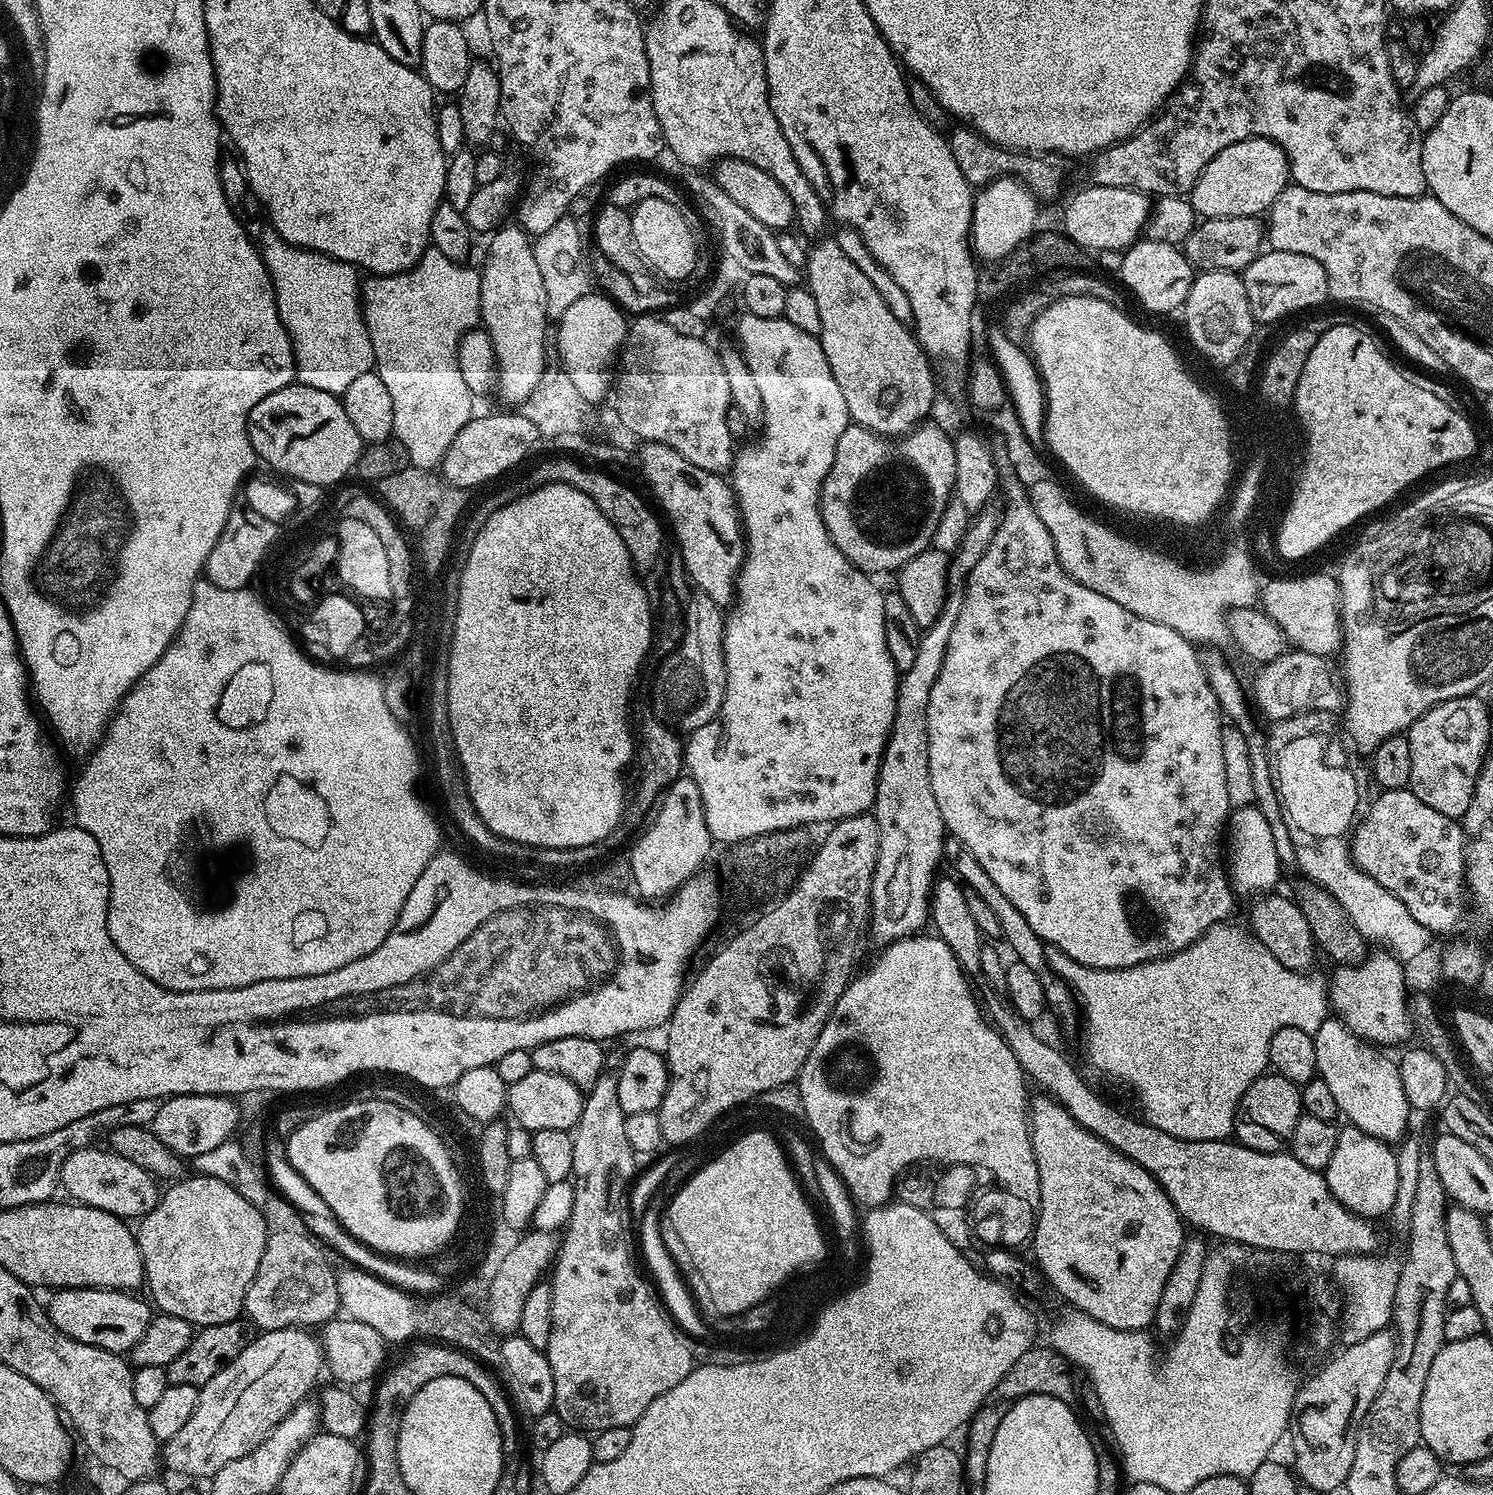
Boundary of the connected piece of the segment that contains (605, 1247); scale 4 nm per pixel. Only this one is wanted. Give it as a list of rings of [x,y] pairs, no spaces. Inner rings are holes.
[[[605,1070],[600,1073],[598,1082],[594,1082],[592,1089],[587,1091],[580,1121],[576,1123],[572,1132],[572,1141],[574,1142],[572,1176],[575,1183],[573,1212],[563,1229],[560,1251],[556,1254],[554,1267],[550,1272],[552,1329],[550,1330],[550,1342],[546,1349],[546,1355],[550,1362],[550,1370],[554,1370],[554,1410],[563,1418],[569,1429],[583,1430],[588,1434],[595,1434],[607,1428],[627,1428],[635,1424],[636,1419],[646,1410],[646,1406],[650,1406],[650,1402],[654,1402],[654,1398],[666,1394],[666,1390],[670,1390],[674,1386],[678,1386],[678,1382],[682,1382],[682,1378],[689,1376],[694,1367],[692,1348],[688,1345],[689,1337],[681,1331],[676,1321],[672,1319],[671,1314],[664,1307],[664,1302],[660,1299],[657,1289],[649,1283],[645,1273],[643,1271],[640,1273],[636,1269],[636,1260],[632,1257],[632,1248],[634,1252],[634,1219],[629,1208],[629,1193],[638,1176],[638,1167],[636,1168],[638,1154],[634,1150],[630,1150],[630,1141],[626,1139],[624,1118],[624,1111],[621,1104],[618,1103],[618,1075],[615,1071]]]

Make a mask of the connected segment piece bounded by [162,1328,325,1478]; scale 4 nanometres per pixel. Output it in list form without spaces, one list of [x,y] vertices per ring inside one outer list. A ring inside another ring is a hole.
[[[283,1328],[263,1331],[253,1341],[245,1343],[238,1357],[223,1367],[213,1378],[200,1386],[198,1405],[194,1414],[174,1438],[165,1441],[162,1462],[174,1472],[184,1476],[211,1478],[229,1462],[245,1457],[256,1449],[269,1434],[287,1418],[293,1409],[303,1403],[313,1388],[320,1372],[323,1373],[324,1352],[319,1339],[307,1329]]]

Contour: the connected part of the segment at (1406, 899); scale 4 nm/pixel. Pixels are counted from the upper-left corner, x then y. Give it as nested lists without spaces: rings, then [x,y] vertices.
[[[1390,788],[1379,794],[1351,833],[1352,863],[1390,890],[1429,932],[1454,931],[1464,908],[1466,912],[1463,827],[1453,817],[1426,806],[1408,788]]]

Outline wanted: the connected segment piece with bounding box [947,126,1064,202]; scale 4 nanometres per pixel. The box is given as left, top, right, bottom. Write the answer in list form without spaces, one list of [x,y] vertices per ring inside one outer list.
[[[956,126],[951,129],[952,136],[947,137],[950,150],[954,154],[954,162],[958,162],[958,170],[962,170],[962,178],[973,186],[993,184],[1003,176],[1010,176],[1020,180],[1032,191],[1037,201],[1052,200],[1060,192],[1064,184],[1064,172],[1056,164],[1051,164],[1049,157],[1044,154],[1029,154],[1027,152],[1013,152],[1010,148],[1003,148],[990,142],[971,126]]]

